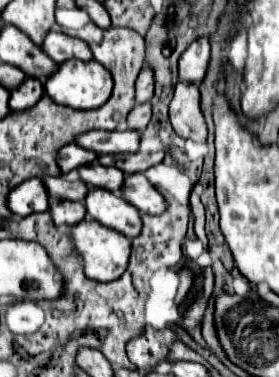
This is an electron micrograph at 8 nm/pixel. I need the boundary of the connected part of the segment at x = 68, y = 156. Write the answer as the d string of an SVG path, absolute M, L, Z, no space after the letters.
M66 144L60 148L58 152L58 158L56 158L56 164L60 168L62 174L68 174L70 170L82 166L82 164L88 164L88 162L94 162L98 158L98 154L90 152L90 150L84 150L76 144Z

